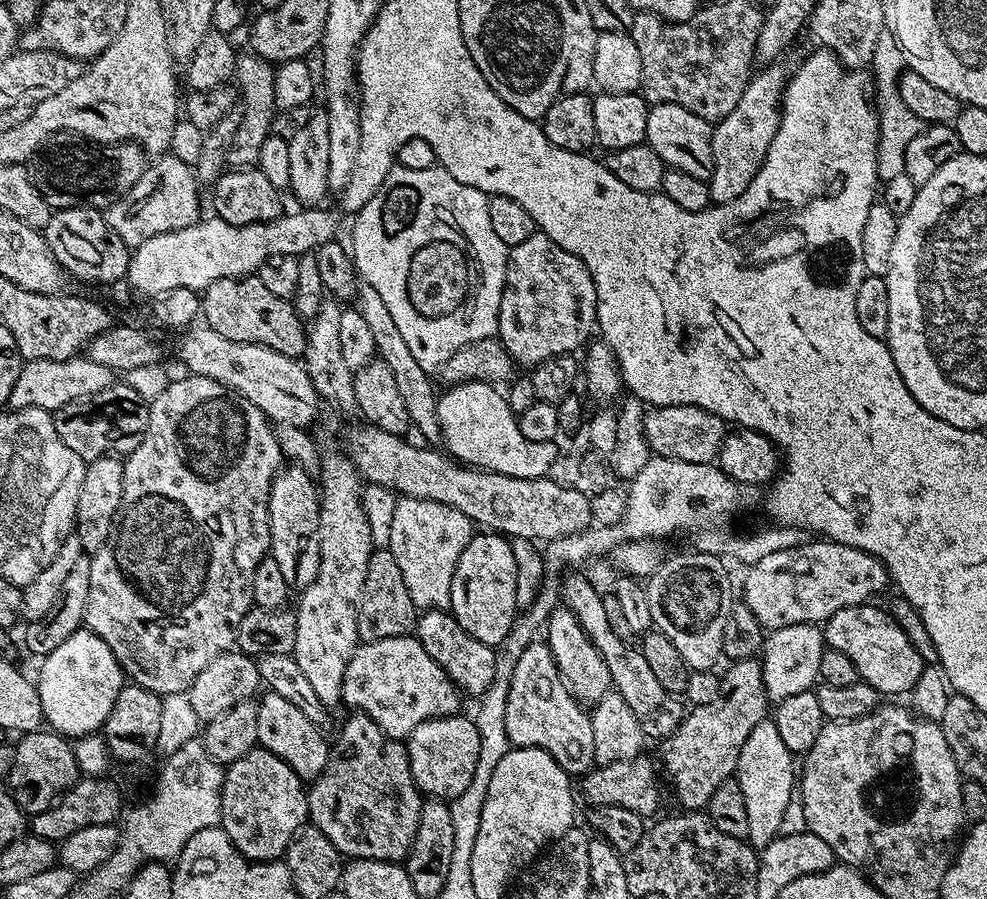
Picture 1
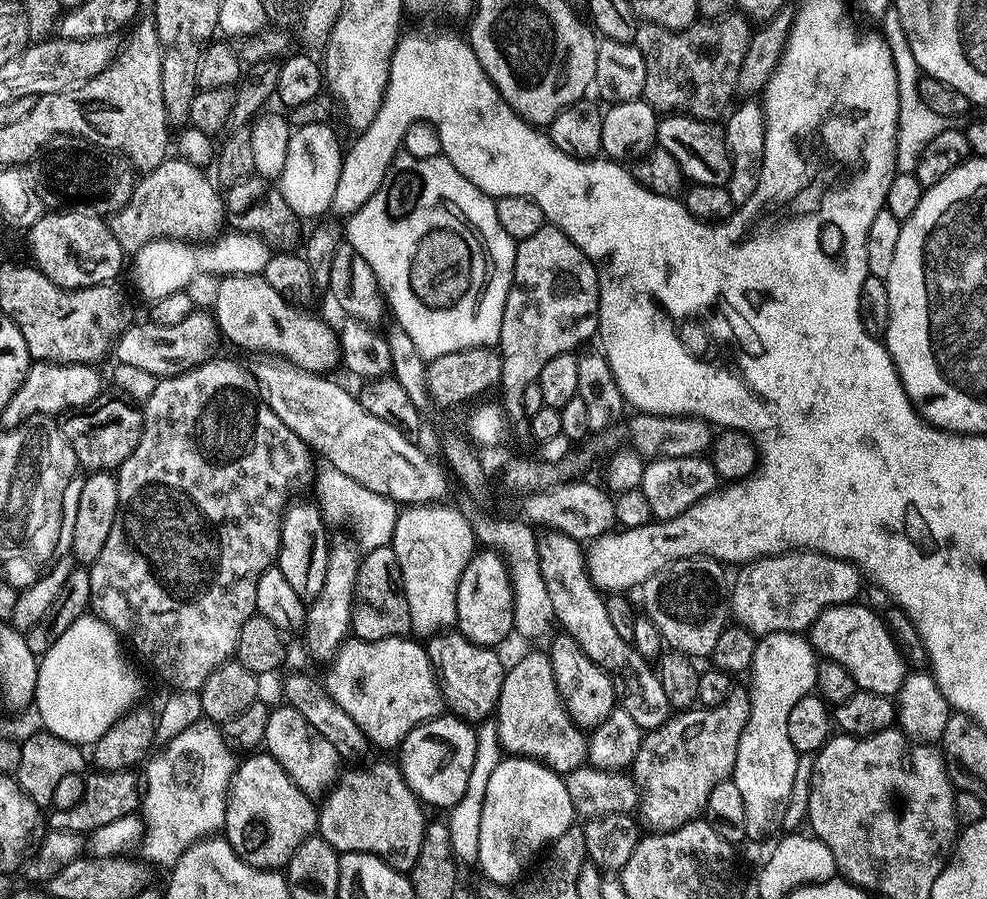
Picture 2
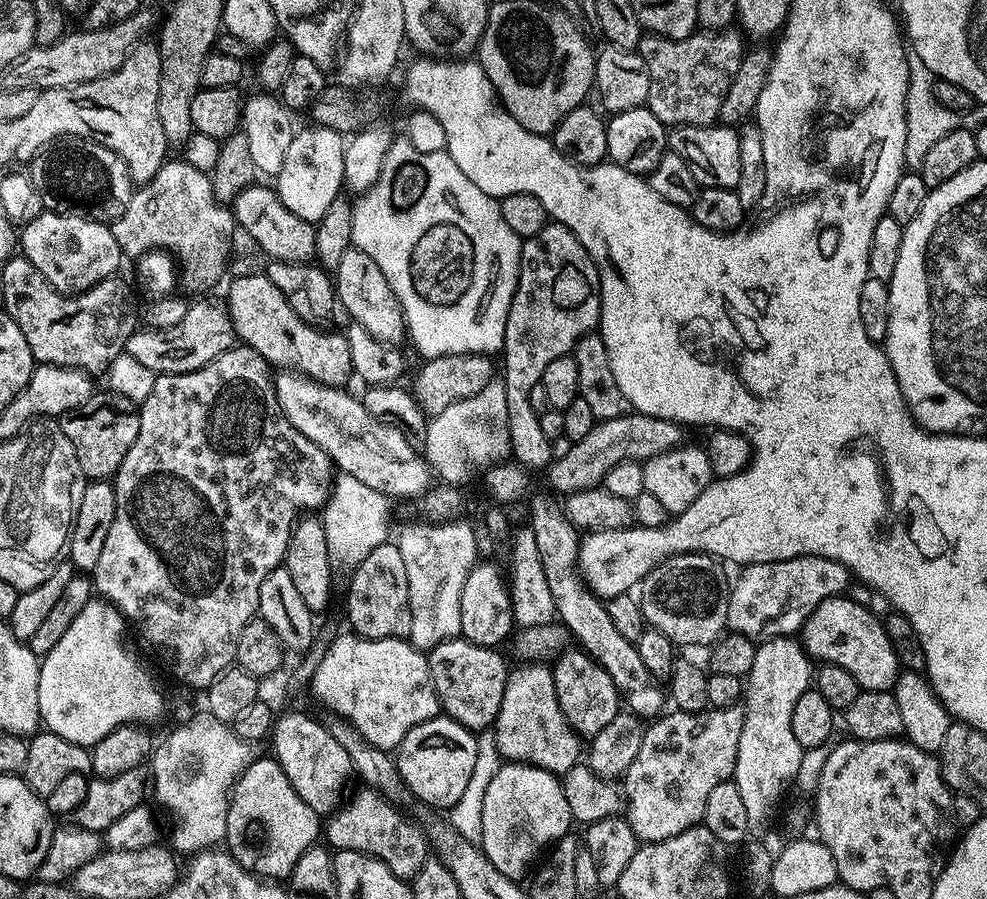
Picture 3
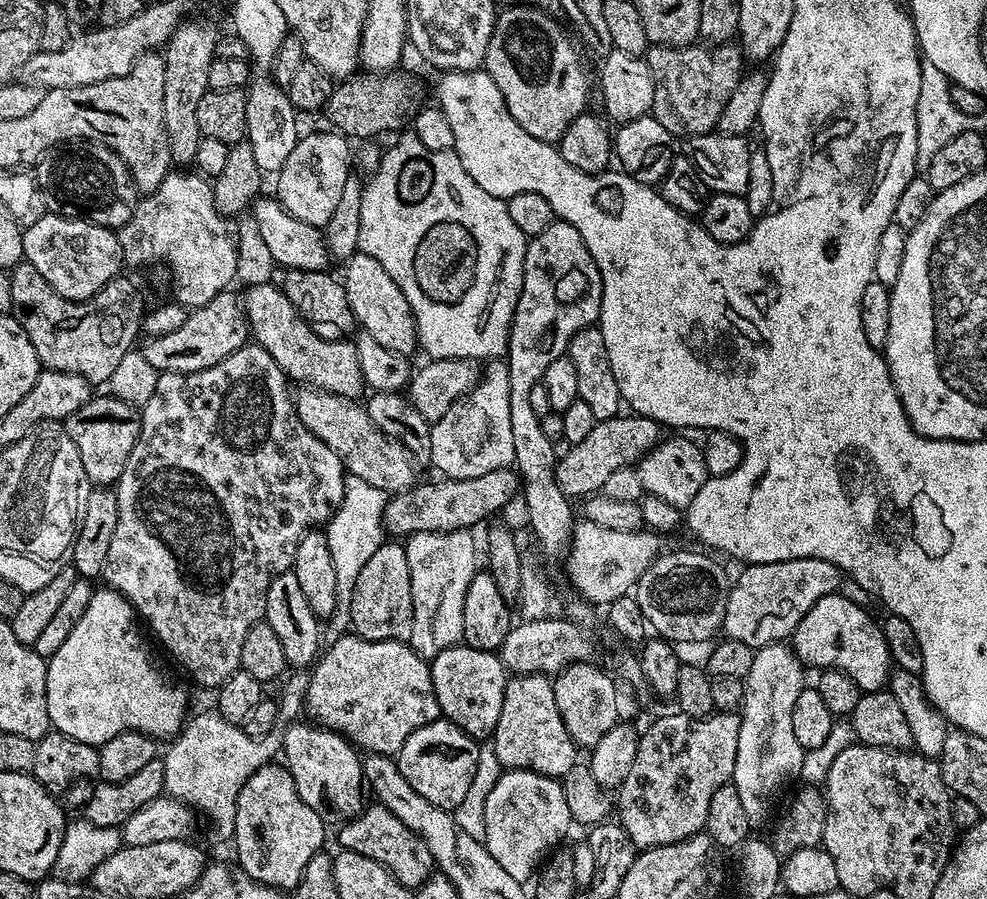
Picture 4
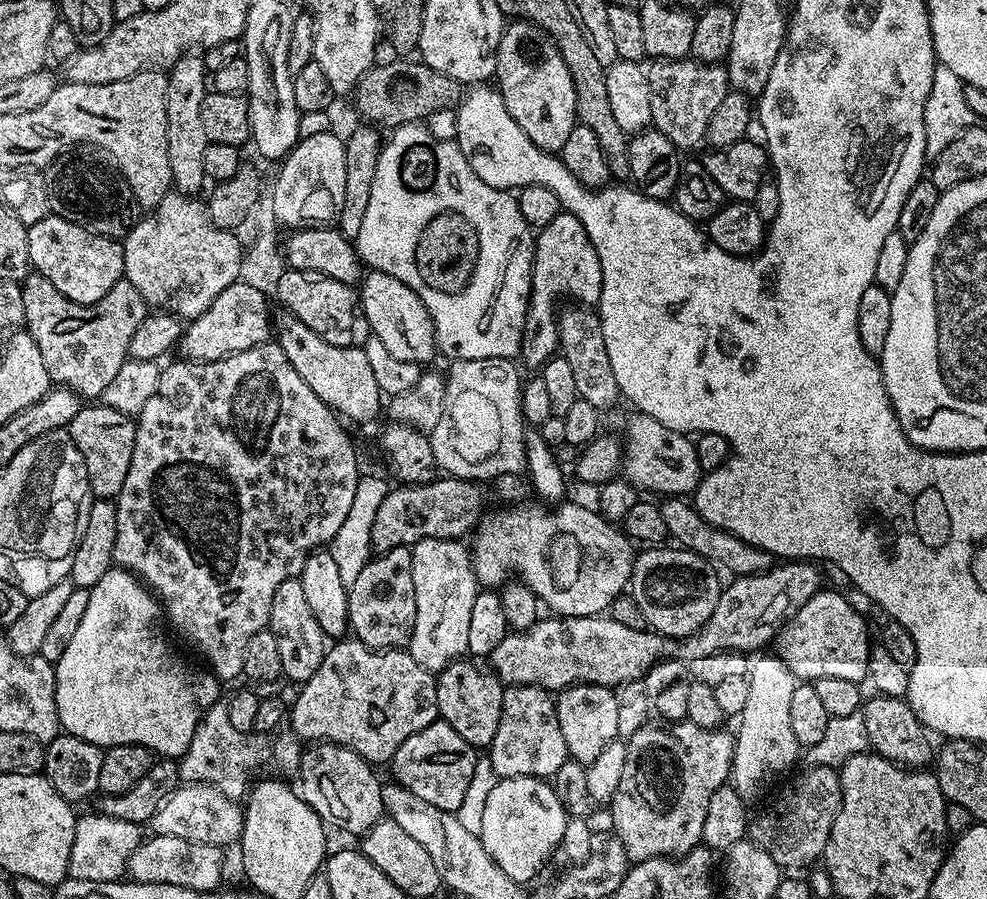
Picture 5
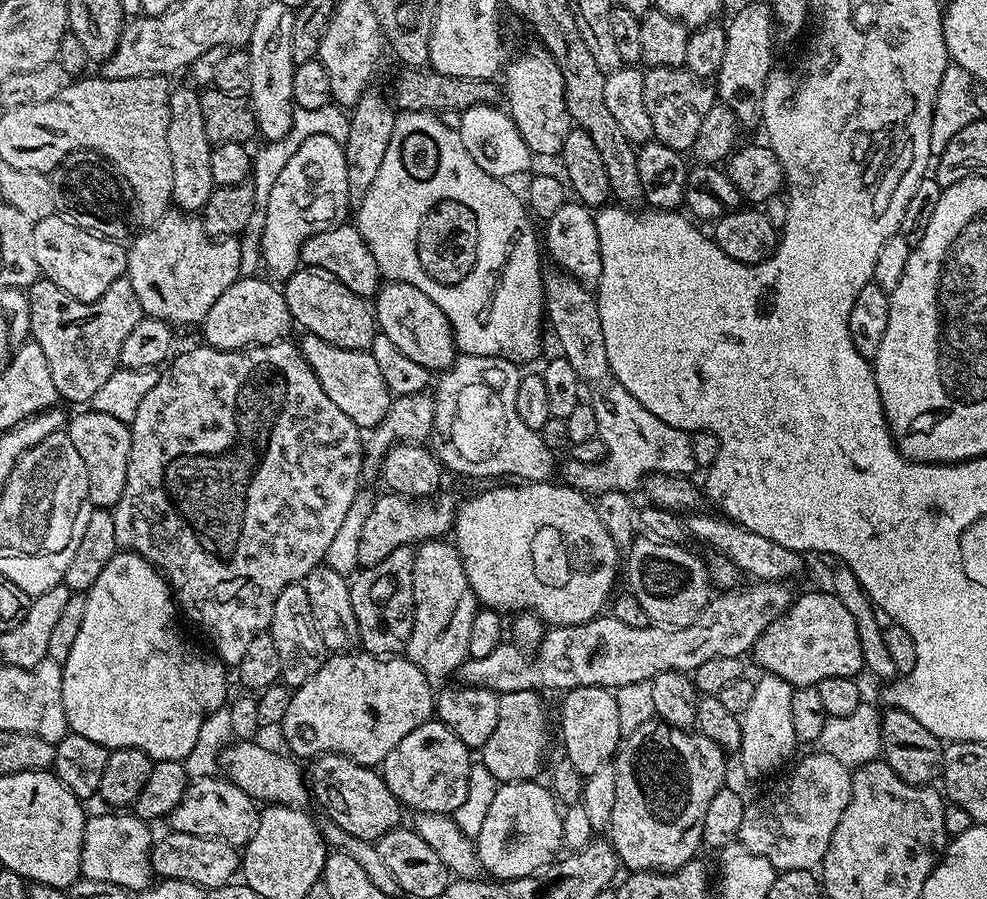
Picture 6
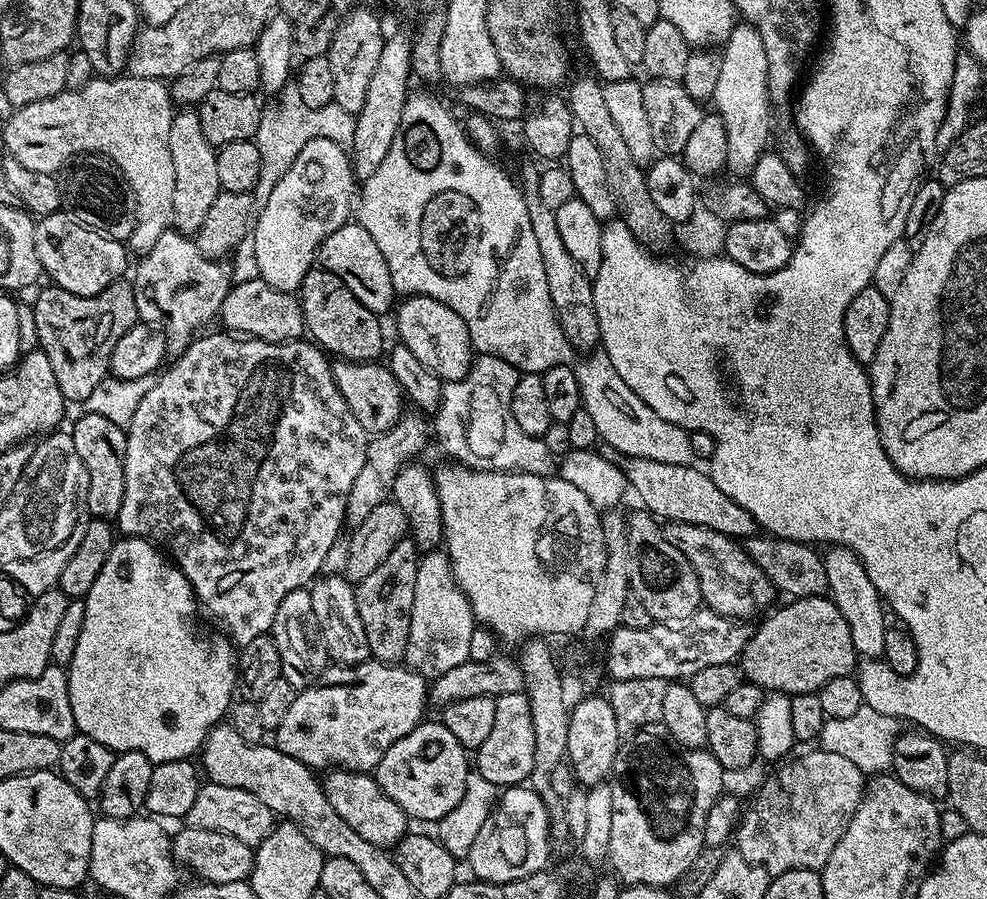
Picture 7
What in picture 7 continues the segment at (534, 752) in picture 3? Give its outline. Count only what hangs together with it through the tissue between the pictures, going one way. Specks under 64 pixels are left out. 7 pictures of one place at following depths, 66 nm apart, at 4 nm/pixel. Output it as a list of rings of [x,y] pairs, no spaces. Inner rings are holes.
[[[525,691],[502,694],[495,697],[495,702],[494,726],[491,727],[486,742],[482,742],[482,746],[475,749],[474,768],[482,774],[482,778],[487,778],[497,786],[520,786],[529,779],[531,770],[534,769],[534,727],[531,722],[530,702]]]

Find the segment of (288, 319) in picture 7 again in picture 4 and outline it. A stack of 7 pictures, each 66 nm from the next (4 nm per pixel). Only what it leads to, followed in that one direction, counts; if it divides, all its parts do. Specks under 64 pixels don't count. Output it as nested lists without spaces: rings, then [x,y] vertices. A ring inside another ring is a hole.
[[[225,290],[206,302],[206,306],[191,309],[186,322],[182,322],[178,330],[145,339],[142,353],[145,361],[159,373],[197,372],[222,362],[222,358],[234,354],[249,343],[249,340],[248,321],[244,319],[241,297],[235,296],[232,290]]]

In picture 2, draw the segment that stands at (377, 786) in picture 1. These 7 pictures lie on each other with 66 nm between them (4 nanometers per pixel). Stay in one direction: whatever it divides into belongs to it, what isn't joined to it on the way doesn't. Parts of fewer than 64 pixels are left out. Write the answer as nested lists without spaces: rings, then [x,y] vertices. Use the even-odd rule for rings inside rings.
[[[380,760],[370,765],[368,772],[346,772],[319,801],[318,834],[339,853],[370,854],[384,860],[394,870],[411,873],[422,850],[426,817],[422,801],[404,781],[399,763]]]

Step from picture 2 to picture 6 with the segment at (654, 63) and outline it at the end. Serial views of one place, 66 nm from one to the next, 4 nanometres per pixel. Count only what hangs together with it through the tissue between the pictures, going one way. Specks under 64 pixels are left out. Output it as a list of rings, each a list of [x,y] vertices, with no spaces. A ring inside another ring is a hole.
[[[658,66],[644,72],[642,94],[646,101],[646,114],[650,114],[652,135],[659,143],[670,146],[681,154],[692,149],[694,138],[698,138],[698,130],[702,127],[706,113],[718,103],[717,89],[708,84],[711,83],[705,77],[696,76],[683,66]]]

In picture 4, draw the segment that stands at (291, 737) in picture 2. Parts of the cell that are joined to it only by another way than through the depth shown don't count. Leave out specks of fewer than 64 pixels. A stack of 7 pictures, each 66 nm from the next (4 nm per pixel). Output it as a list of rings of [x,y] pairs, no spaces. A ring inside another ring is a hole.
[[[295,722],[285,730],[282,760],[294,778],[296,793],[317,810],[323,809],[324,796],[340,818],[351,818],[365,807],[364,765],[357,749],[338,732],[315,723]]]

